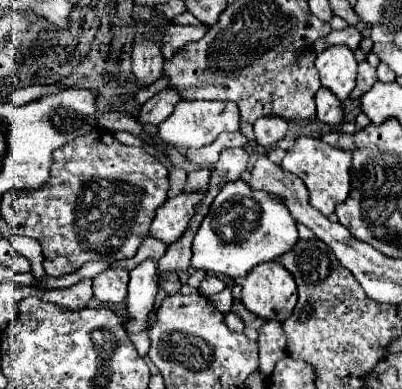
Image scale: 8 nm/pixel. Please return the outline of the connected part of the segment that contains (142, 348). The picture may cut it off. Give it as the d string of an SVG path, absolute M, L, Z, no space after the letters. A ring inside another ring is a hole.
M142 330L142 332L138 332L138 334L130 334L130 340L132 340L132 344L136 346L136 350L138 350L140 356L146 356L146 354L148 354L148 348L150 348L148 330Z

